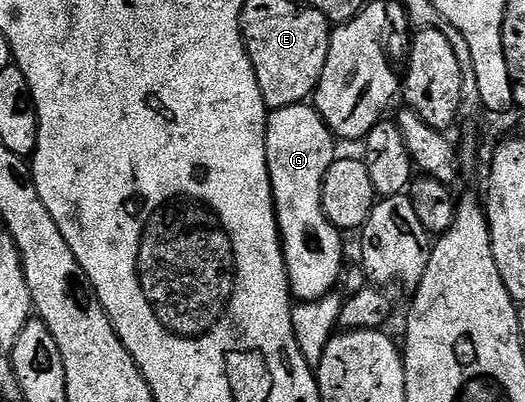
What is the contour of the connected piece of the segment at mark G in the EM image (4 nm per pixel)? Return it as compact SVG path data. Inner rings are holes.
M302 104L300 106L279 108L268 115L265 124L265 151L267 152L267 164L269 165L269 179L273 189L273 207L277 210L277 227L281 230L281 248L285 252L285 267L289 273L289 289L294 299L303 302L314 302L316 298L322 298L325 294L330 293L336 287L333 285L341 278L341 265L345 262L345 246L341 243L341 238L343 238L342 231L336 230L331 224L331 220L327 220L327 216L323 212L323 196L321 195L323 180L335 160L333 142L335 143L335 135L329 131L329 125L321 119L319 112L312 105Z

